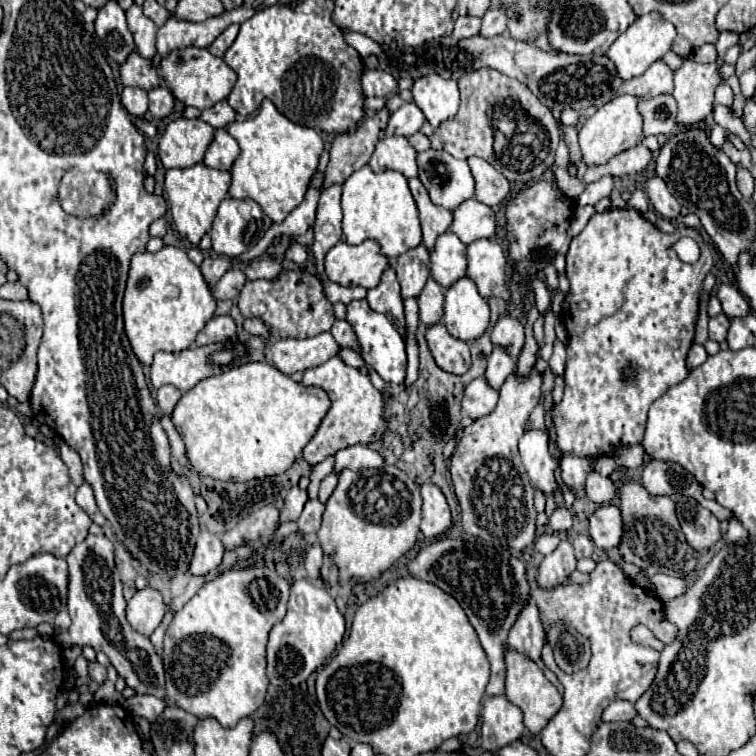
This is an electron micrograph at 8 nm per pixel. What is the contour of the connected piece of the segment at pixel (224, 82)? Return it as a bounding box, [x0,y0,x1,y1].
[160,46,236,110]

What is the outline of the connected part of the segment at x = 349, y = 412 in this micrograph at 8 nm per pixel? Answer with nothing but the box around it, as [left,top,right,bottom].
[302,356,388,466]

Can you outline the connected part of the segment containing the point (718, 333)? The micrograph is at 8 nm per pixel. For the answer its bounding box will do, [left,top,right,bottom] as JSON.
[710,314,730,342]

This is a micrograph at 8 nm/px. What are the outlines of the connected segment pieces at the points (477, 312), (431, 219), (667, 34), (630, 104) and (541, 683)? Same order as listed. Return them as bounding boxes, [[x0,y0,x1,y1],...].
[[444,278,488,342],[410,178,452,250],[608,12,676,82],[578,94,642,168],[506,650,562,734]]

